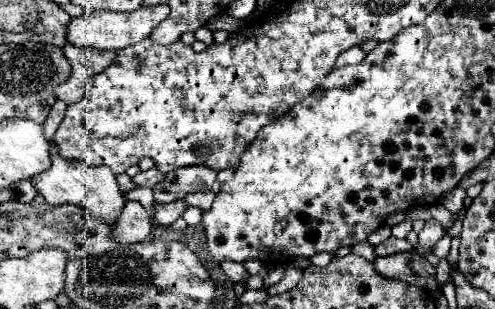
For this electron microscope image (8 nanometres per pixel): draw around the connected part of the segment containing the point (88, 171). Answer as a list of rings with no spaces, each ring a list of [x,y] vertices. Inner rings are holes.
[[[51,142],[51,168],[47,172],[41,172],[39,176],[33,176],[31,184],[49,204],[55,204],[55,206],[81,204],[109,224],[117,222],[117,216],[125,206],[123,192],[119,190],[119,184],[111,168],[89,168],[79,160],[63,160],[59,156],[59,150],[55,148],[55,142]]]

